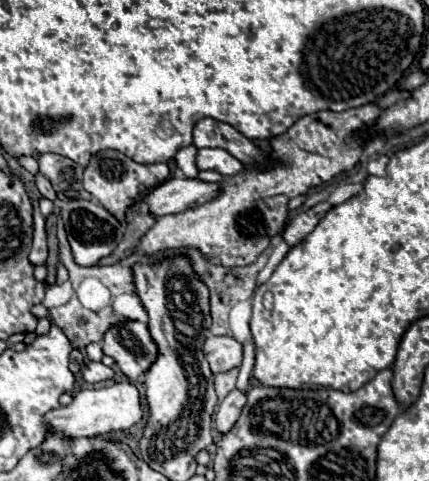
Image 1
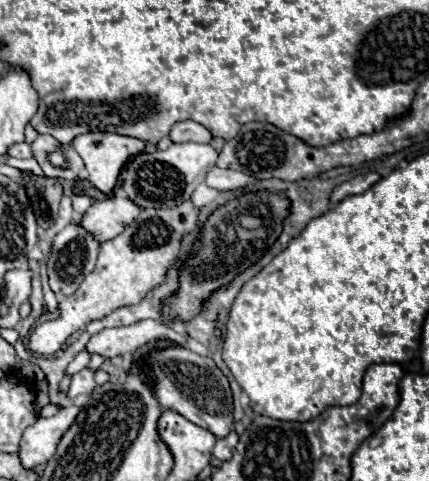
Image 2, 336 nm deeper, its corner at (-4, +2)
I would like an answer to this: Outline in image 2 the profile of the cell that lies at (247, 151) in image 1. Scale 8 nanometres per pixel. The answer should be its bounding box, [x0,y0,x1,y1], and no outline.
[169,120,213,144]

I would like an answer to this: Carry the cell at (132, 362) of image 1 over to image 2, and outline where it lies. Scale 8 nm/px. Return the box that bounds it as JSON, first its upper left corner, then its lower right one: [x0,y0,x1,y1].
[149,346,233,438]

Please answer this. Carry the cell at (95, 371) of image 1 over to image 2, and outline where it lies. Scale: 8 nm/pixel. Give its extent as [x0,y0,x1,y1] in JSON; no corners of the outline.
[67,368,95,400]

